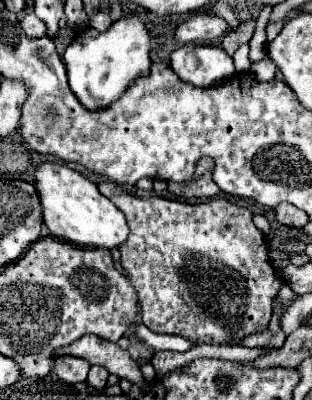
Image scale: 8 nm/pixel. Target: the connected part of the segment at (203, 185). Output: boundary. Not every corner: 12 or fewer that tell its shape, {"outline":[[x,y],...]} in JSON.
{"outline":[[212,159],[196,163],[194,179],[168,183],[168,191],[186,199],[208,199],[220,189],[212,181]]}

